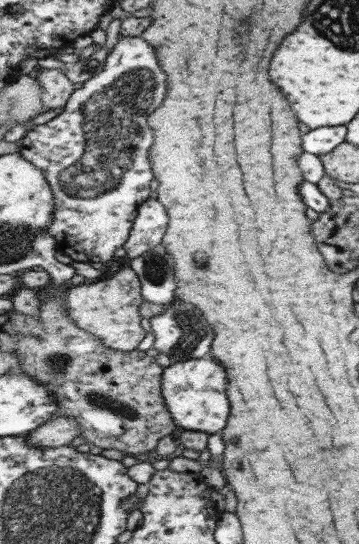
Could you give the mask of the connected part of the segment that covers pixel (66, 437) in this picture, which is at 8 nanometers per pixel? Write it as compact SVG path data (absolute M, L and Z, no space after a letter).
M56 418L34 430L28 438L28 446L34 448L60 448L81 440L81 429L73 419Z

